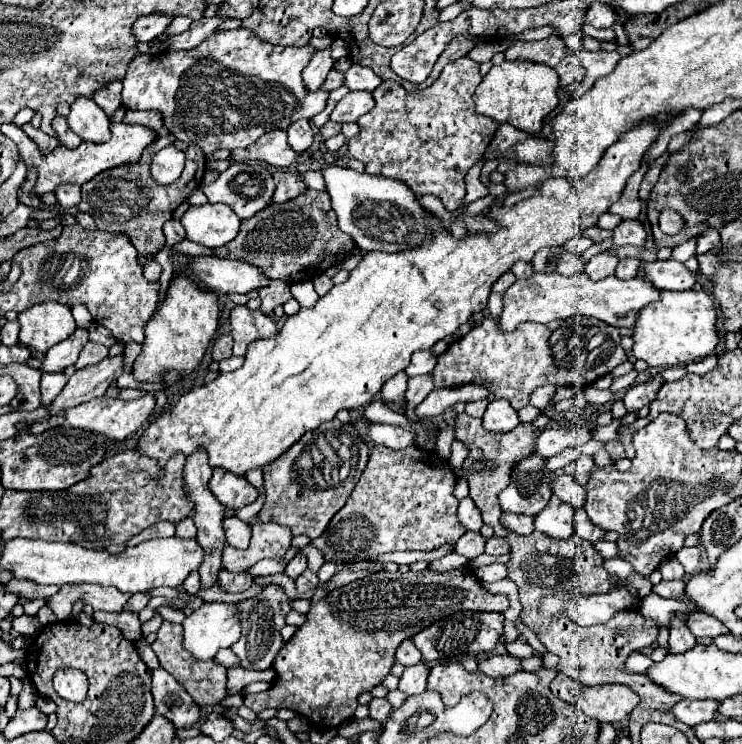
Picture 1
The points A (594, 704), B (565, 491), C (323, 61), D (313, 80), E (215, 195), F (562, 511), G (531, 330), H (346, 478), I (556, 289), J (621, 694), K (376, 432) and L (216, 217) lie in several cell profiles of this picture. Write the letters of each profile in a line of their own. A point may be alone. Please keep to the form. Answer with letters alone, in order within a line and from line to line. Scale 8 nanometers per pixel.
A J
B
C D
E
F
G
H
I
K
L

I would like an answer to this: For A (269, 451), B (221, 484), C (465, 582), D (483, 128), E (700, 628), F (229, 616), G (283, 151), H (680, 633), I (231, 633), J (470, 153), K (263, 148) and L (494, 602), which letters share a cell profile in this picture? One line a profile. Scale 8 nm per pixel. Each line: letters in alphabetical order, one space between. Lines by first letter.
A
B
C L
D J
E
F I
G K
H

